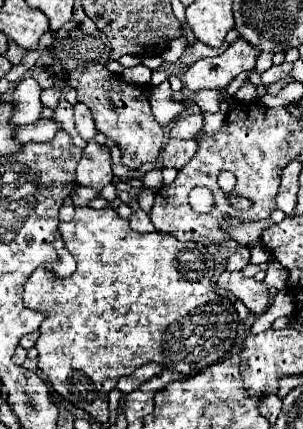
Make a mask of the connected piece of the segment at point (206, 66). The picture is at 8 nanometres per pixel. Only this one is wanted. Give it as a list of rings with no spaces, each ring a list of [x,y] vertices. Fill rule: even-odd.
[[[237,39],[229,49],[217,57],[207,57],[197,61],[183,75],[183,83],[189,91],[201,89],[223,89],[239,73],[251,71],[255,67],[259,51],[245,39]]]

